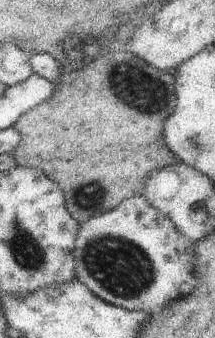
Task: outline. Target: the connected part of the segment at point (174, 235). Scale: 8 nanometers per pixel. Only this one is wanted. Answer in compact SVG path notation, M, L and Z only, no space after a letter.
M144 195L126 199L114 210L79 225L80 232L73 252L77 278L102 300L129 311L146 310L152 314L156 310L168 308L174 300L180 300L182 296L187 297L196 290L196 242L182 236L175 222L150 204Z

